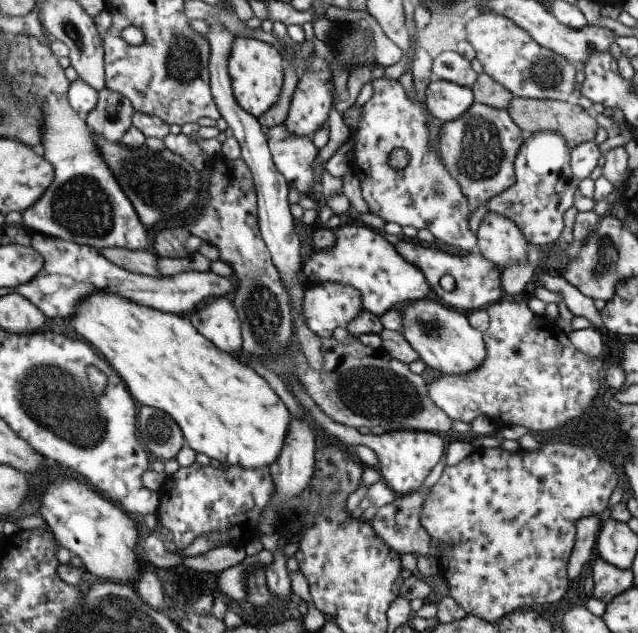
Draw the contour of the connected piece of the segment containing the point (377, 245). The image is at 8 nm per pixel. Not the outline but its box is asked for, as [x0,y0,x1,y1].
[302,226,432,317]

